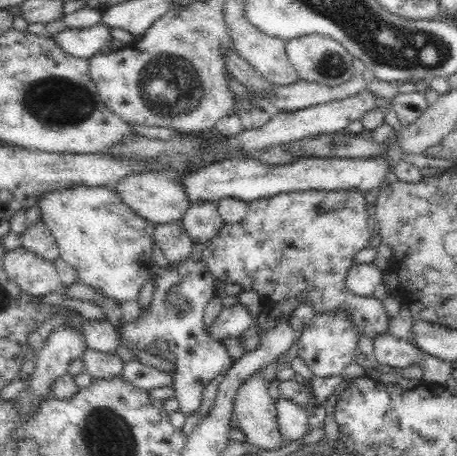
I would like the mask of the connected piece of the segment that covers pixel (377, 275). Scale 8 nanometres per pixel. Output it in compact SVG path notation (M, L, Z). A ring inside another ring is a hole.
M353 263L346 275L346 292L362 297L373 296L377 285L382 283L382 272L373 263Z

